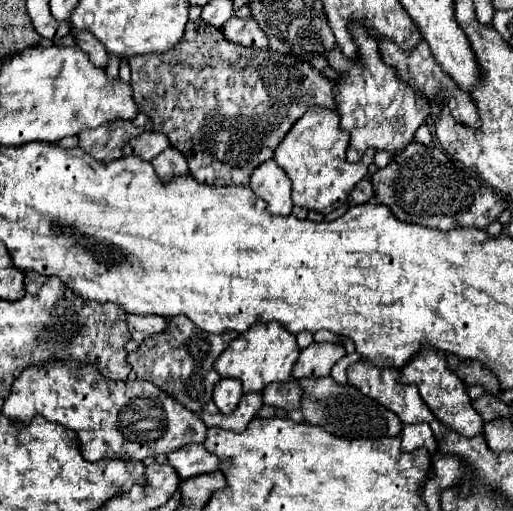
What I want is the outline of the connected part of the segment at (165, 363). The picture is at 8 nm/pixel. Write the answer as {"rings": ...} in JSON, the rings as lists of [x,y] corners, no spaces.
{"rings":[[[177,316],[177,318],[167,320],[165,332],[161,332],[157,338],[147,338],[145,342],[141,342],[139,350],[129,354],[129,364],[135,370],[139,380],[153,382],[171,398],[175,398],[179,404],[183,404],[187,410],[201,412],[203,406],[213,396],[215,378],[219,382],[219,374],[215,376],[213,362],[227,348],[227,344],[235,338],[237,334],[233,332],[227,332],[227,336],[203,332],[191,320],[187,320],[187,316]]]}

